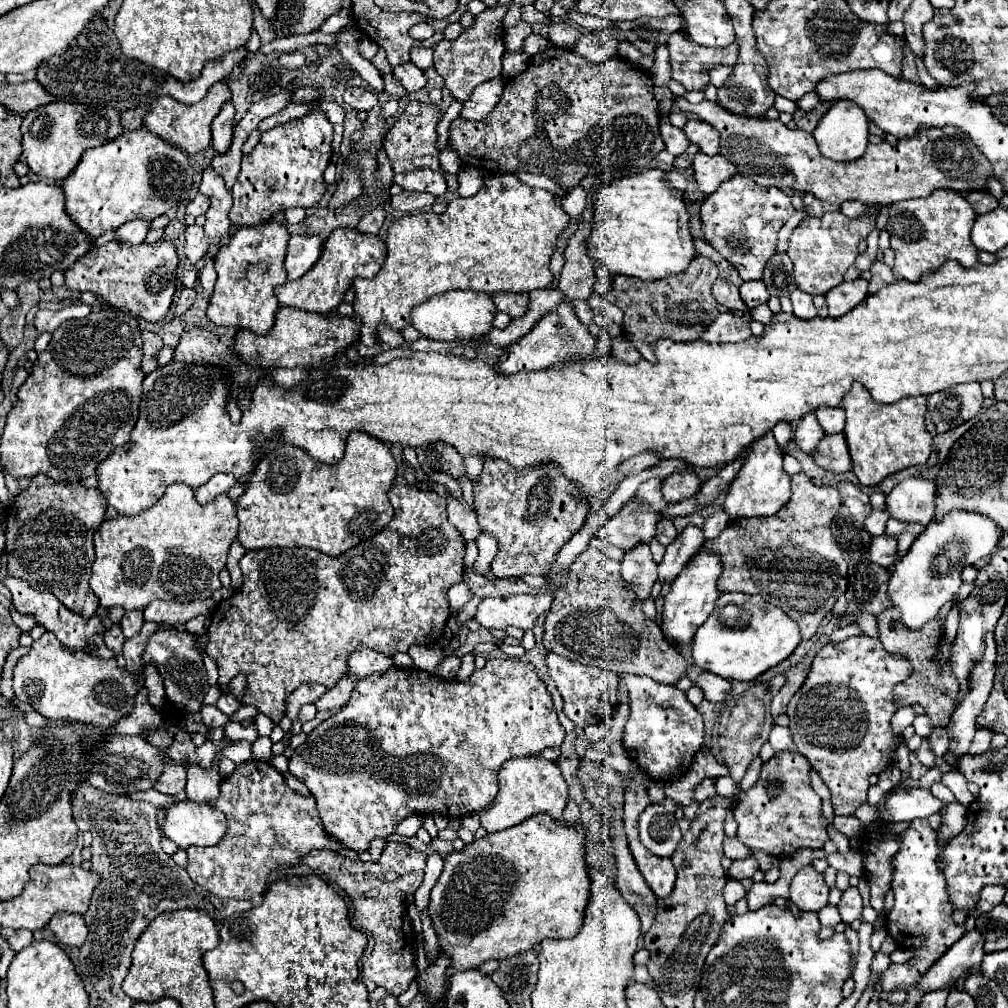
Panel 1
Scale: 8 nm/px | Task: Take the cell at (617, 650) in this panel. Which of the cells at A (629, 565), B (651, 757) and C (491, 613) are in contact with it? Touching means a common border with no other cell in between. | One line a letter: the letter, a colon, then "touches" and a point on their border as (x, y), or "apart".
A: touches (627, 585)
B: touches (649, 678)
C: touches (555, 591)

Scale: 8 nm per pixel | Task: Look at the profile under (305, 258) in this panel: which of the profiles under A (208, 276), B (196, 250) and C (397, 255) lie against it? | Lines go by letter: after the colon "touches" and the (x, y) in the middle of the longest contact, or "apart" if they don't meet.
A: apart
B: apart
C: apart

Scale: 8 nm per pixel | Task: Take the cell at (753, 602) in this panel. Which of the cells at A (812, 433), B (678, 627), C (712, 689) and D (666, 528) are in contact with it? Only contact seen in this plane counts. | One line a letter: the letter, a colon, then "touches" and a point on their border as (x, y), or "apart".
A: apart
B: touches (706, 618)
C: touches (718, 675)
D: apart

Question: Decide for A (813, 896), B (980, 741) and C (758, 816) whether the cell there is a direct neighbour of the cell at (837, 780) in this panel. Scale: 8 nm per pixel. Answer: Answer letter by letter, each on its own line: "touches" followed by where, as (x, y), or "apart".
A: apart
B: apart
C: touches (804, 757)

